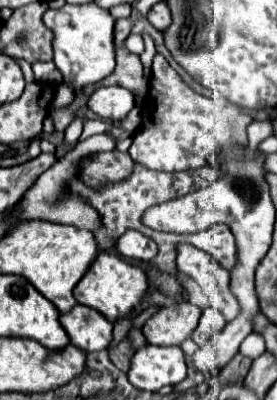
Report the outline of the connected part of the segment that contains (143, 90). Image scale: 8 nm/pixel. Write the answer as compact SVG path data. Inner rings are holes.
M117 48L117 66L113 70L111 76L107 76L101 84L93 84L89 88L85 88L83 92L87 94L87 98L99 88L99 86L125 86L129 88L136 96L141 96L143 99L147 97L149 91L149 80L143 76L143 64L141 58L133 52L129 52L127 48Z

